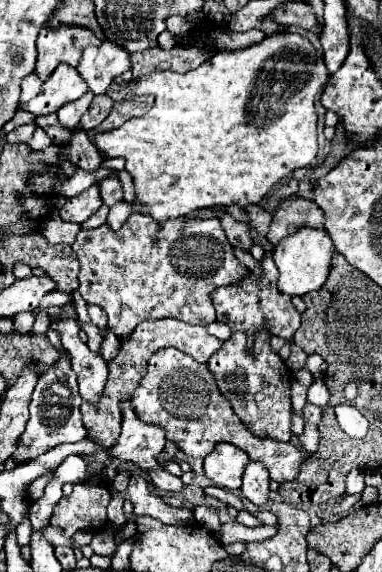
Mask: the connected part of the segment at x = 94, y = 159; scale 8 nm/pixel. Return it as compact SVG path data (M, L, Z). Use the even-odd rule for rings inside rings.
M83 130L75 132L73 140L67 144L67 160L90 172L98 169L103 162L98 150L89 142L87 132Z

